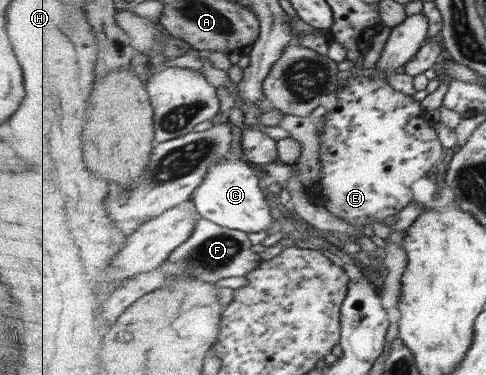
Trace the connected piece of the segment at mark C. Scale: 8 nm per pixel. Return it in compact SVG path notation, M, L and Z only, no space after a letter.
M242 158L220 160L214 166L210 166L205 182L195 190L191 199L201 217L229 229L252 234L268 230L274 222L272 207L260 188L260 178L255 166Z

